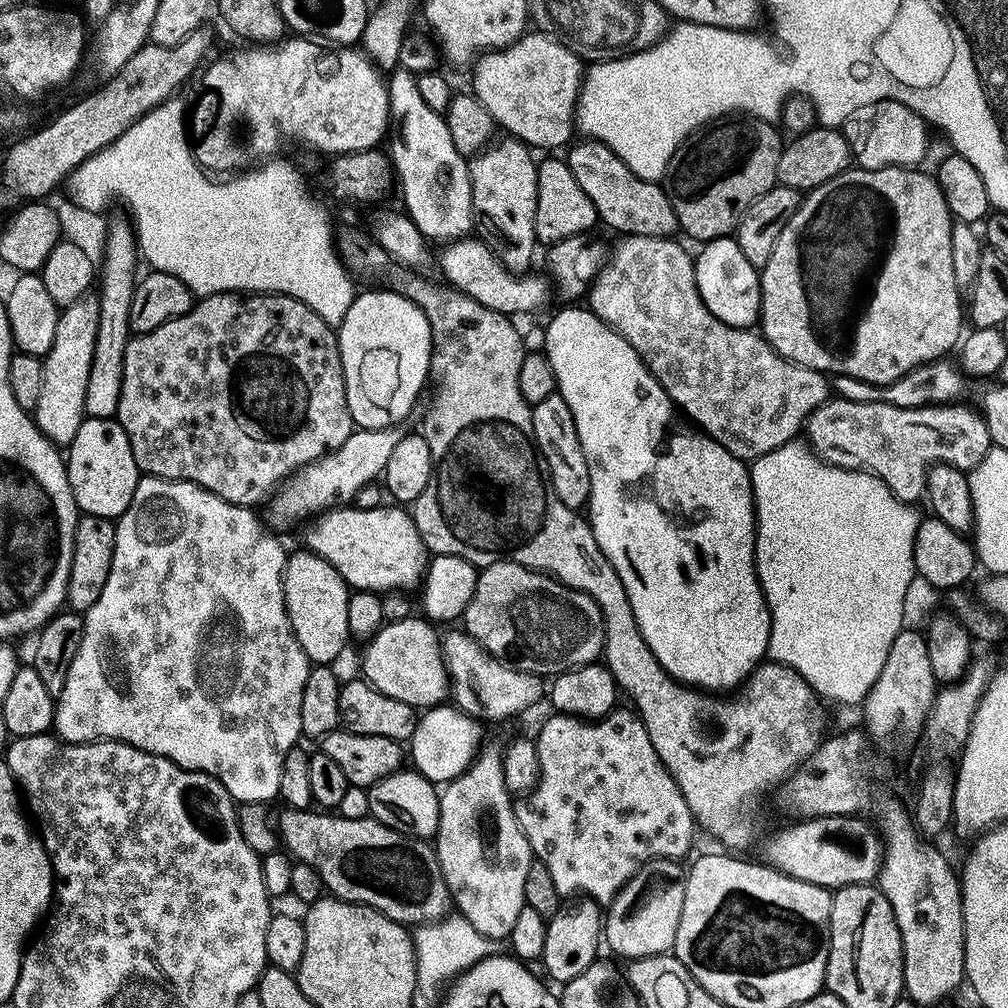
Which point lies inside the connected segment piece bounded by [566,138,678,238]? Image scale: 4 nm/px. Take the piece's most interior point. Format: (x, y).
(623, 201)

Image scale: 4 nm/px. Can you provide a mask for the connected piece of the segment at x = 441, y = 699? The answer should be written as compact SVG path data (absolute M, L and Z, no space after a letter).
M416 614L402 618L402 622L385 623L363 645L363 679L382 694L398 698L398 702L406 702L417 710L443 705L450 692L448 671L440 650L441 637L438 632L436 636L431 627L435 628L427 619Z

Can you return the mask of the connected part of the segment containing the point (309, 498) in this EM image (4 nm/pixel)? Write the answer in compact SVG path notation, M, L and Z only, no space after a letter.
M400 426L376 429L357 427L350 434L350 438L342 442L342 446L320 456L304 468L299 468L272 493L267 501L267 504L269 503L267 523L273 529L288 528L295 520L303 521L305 518L326 512L329 508L339 508L355 501L363 487L383 477L386 462L390 462L390 454L394 454L398 442L402 442L406 434L405 429L402 428Z

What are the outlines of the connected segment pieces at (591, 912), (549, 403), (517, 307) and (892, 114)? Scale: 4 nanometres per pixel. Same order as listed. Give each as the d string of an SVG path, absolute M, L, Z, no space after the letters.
M572 898L561 903L560 909L547 917L547 922L546 946L542 946L539 963L544 964L543 975L549 981L557 980L557 985L563 986L596 963L596 951L602 948L602 908L594 900Z
M553 394L550 398L545 398L543 402L534 405L532 421L535 445L540 449L540 454L548 467L554 494L558 494L558 498L562 498L566 506L577 510L583 509L588 502L588 463L578 442L570 406L566 406L566 402L559 394Z
M468 234L459 240L445 243L440 252L440 272L447 283L457 292L474 298L490 310L505 314L512 312L532 312L540 308L550 296L550 284L543 275L517 274L510 271L501 260L492 253L484 241L475 235Z
M897 100L867 103L850 114L842 131L855 163L864 169L917 167L928 150L928 125L916 112Z

